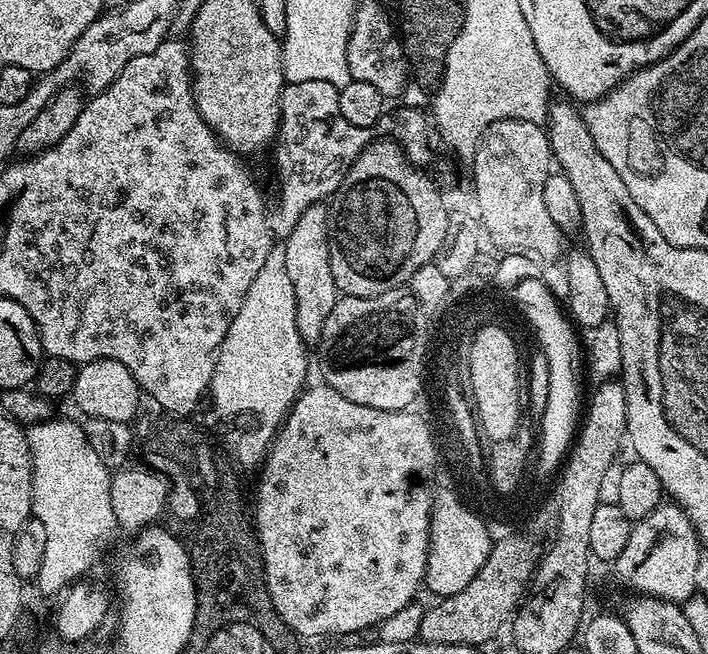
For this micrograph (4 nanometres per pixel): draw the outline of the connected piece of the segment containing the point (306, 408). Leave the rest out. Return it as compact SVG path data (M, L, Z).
M316 382L313 388L305 387L296 397L296 401L288 409L288 415L284 417L276 435L273 436L259 469L261 472L260 481L256 484L254 531L260 541L260 556L264 560L264 585L274 602L274 610L297 637L348 636L351 632L362 631L363 628L372 630L384 619L397 614L398 610L417 599L416 591L421 591L426 574L428 531L434 499L433 489L429 485L433 478L433 455L437 451L438 447L429 440L428 432L425 432L415 411L391 412L378 410L374 406L362 406L358 402L350 402L350 398L342 398L338 390L323 382Z

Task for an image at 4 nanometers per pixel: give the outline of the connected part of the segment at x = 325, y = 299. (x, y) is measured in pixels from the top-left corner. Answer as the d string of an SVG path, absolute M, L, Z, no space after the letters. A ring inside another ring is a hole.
M317 202L302 210L302 218L287 229L288 237L282 240L286 258L286 275L290 277L290 286L294 286L296 303L296 325L298 334L305 345L319 345L322 338L322 326L334 310L338 293L334 282L334 273L330 270L330 242L328 241L328 204Z

